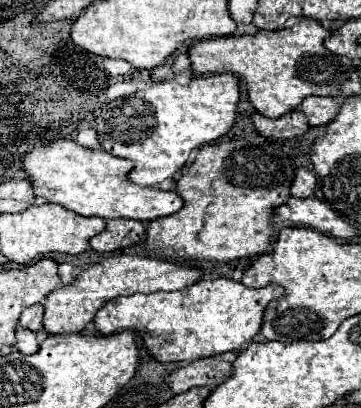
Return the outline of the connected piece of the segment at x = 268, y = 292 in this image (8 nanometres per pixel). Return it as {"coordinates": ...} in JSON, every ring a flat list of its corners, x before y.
{"coordinates":[[229,278,201,280,175,292,115,298,95,314,93,326,101,334,131,330,133,334,141,336,143,348,157,362,193,362,199,358,241,350,245,344,249,344,259,332,263,308,281,294,283,288,277,284,247,288]]}

